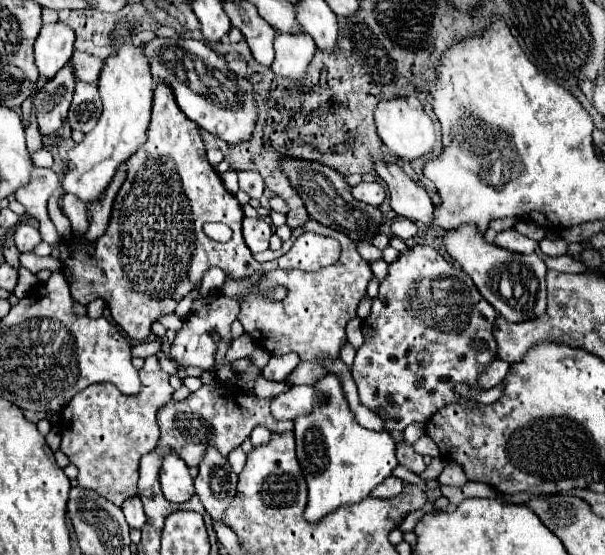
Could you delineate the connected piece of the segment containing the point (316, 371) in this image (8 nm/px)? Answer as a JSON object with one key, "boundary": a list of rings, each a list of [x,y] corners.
{"boundary":[[[299,362],[299,366],[293,370],[293,374],[285,380],[285,384],[313,384],[317,378],[327,374],[325,368],[321,368],[315,362]]]}

